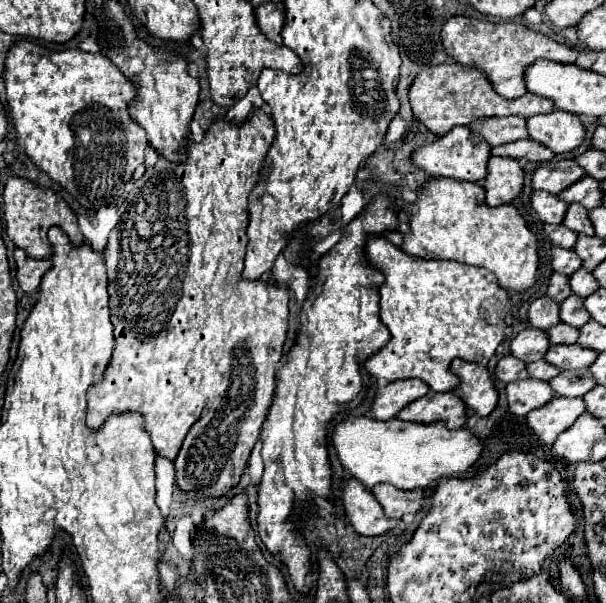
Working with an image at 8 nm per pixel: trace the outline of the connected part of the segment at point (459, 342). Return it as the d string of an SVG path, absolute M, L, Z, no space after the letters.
M369 235L365 243L365 257L369 261L369 267L379 269L385 275L385 283L379 287L379 315L391 334L389 343L365 361L365 371L369 371L369 375L387 381L415 377L425 381L433 391L451 391L453 387L457 387L457 377L453 377L453 373L449 371L449 363L455 357L461 357L465 361L481 361L493 357L497 345L505 337L503 317L509 311L509 297L507 291L499 287L491 271L459 261L413 257L403 253L381 235Z

